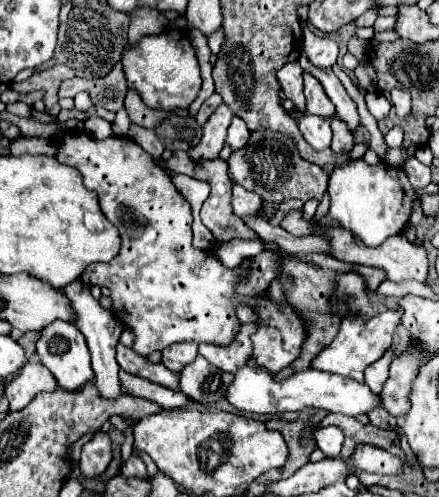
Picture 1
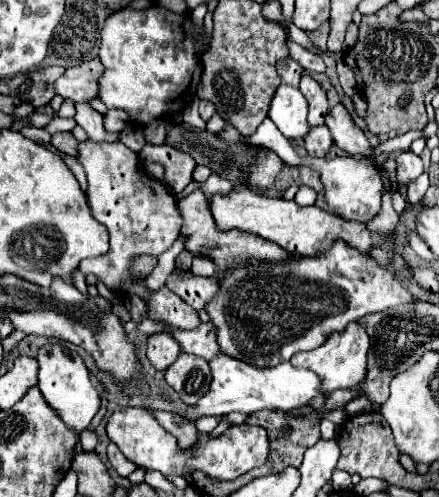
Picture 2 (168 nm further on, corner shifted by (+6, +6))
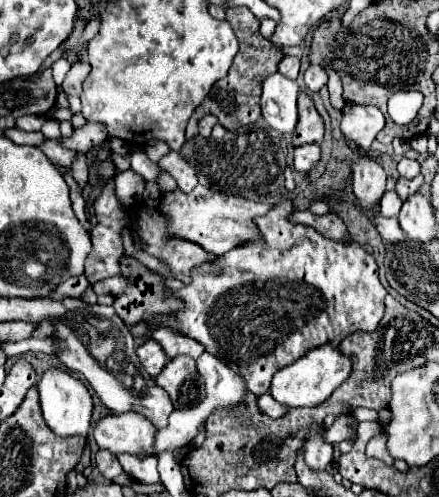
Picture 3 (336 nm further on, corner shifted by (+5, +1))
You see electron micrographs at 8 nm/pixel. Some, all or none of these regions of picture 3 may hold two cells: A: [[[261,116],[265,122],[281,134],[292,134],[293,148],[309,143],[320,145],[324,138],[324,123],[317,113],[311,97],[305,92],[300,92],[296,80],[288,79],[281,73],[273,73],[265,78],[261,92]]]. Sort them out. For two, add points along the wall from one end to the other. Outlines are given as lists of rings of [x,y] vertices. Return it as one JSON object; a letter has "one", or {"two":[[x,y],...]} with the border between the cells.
{"A":{"two":[[300,92],[296,98],[297,119],[292,133]]}}

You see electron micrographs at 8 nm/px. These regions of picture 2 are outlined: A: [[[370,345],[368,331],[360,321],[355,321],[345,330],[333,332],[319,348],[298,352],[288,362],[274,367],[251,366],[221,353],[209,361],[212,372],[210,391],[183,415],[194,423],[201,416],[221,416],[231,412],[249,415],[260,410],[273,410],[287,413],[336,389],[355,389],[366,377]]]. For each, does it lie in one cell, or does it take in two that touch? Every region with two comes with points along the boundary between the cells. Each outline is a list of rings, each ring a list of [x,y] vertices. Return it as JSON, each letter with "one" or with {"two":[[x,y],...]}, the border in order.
{"A":{"two":[[289,360],[295,366],[306,367],[314,371],[322,380],[322,391],[324,393]]}}

